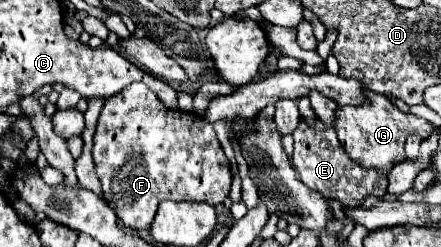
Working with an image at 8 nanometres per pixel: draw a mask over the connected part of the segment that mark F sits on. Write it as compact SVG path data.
M134 82L106 100L98 118L92 156L96 174L104 188L104 200L112 206L112 210L116 210L116 216L124 222L124 226L134 230L150 228L162 200L196 200L218 206L228 198L232 186L232 170L212 124L194 112L168 110L142 82Z

